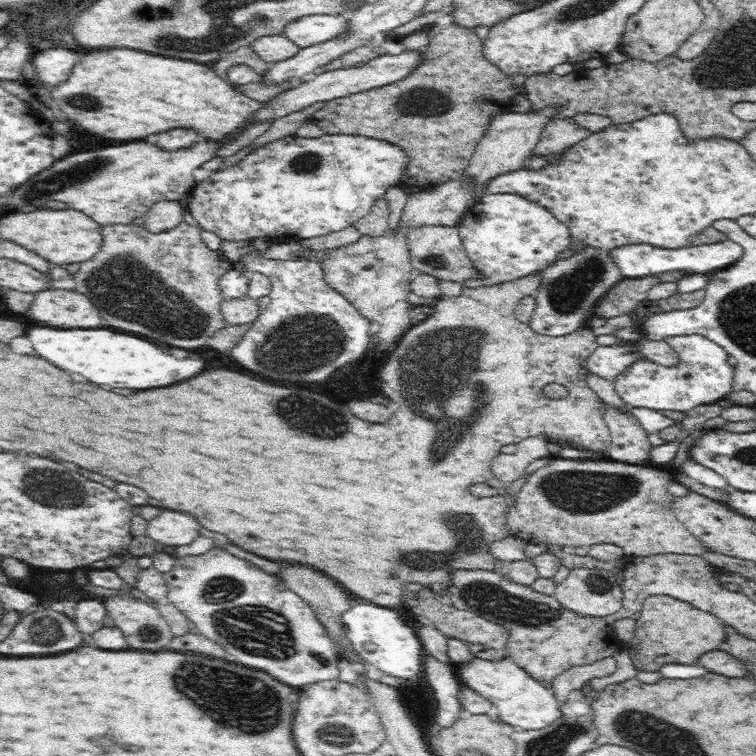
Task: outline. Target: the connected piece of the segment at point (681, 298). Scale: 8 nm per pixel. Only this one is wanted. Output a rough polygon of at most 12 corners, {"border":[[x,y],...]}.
{"border":[[705,291],[674,294],[662,300],[646,299],[632,309],[634,324],[646,312],[686,310],[698,306]]}

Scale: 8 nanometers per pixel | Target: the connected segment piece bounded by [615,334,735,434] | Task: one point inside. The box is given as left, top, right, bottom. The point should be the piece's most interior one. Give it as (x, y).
(704, 374)

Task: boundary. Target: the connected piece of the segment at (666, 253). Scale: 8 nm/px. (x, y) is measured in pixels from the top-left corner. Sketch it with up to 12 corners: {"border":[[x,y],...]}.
{"border":[[726,239],[668,250],[650,245],[612,249],[626,279],[672,271],[712,274],[740,260]]}

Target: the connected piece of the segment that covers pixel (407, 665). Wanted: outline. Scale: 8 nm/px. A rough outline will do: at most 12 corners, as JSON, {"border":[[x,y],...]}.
{"border":[[355,600],[338,621],[352,649],[378,670],[423,672],[410,622]]}

